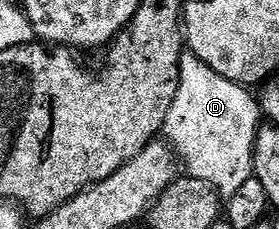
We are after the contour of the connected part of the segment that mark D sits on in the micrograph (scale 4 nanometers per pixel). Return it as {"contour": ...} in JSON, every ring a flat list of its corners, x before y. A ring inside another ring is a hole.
{"contour":[[184,52,179,61,179,86,173,107,163,124,162,136,171,146,178,164,185,168,186,176,201,179,219,192,220,198,234,195,255,172,255,135,261,128,261,114,256,94,248,86,238,85,225,75,217,75,213,67,201,63,191,52]]}

